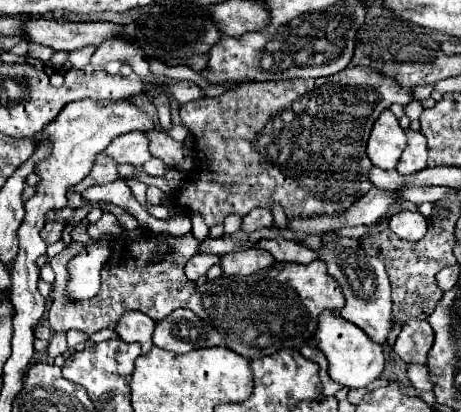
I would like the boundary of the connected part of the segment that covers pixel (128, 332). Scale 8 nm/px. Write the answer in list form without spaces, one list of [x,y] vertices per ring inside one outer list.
[[[129,310],[119,318],[115,332],[123,342],[139,342],[143,348],[143,354],[147,354],[153,346],[151,342],[153,328],[155,328],[155,322],[147,314]]]

